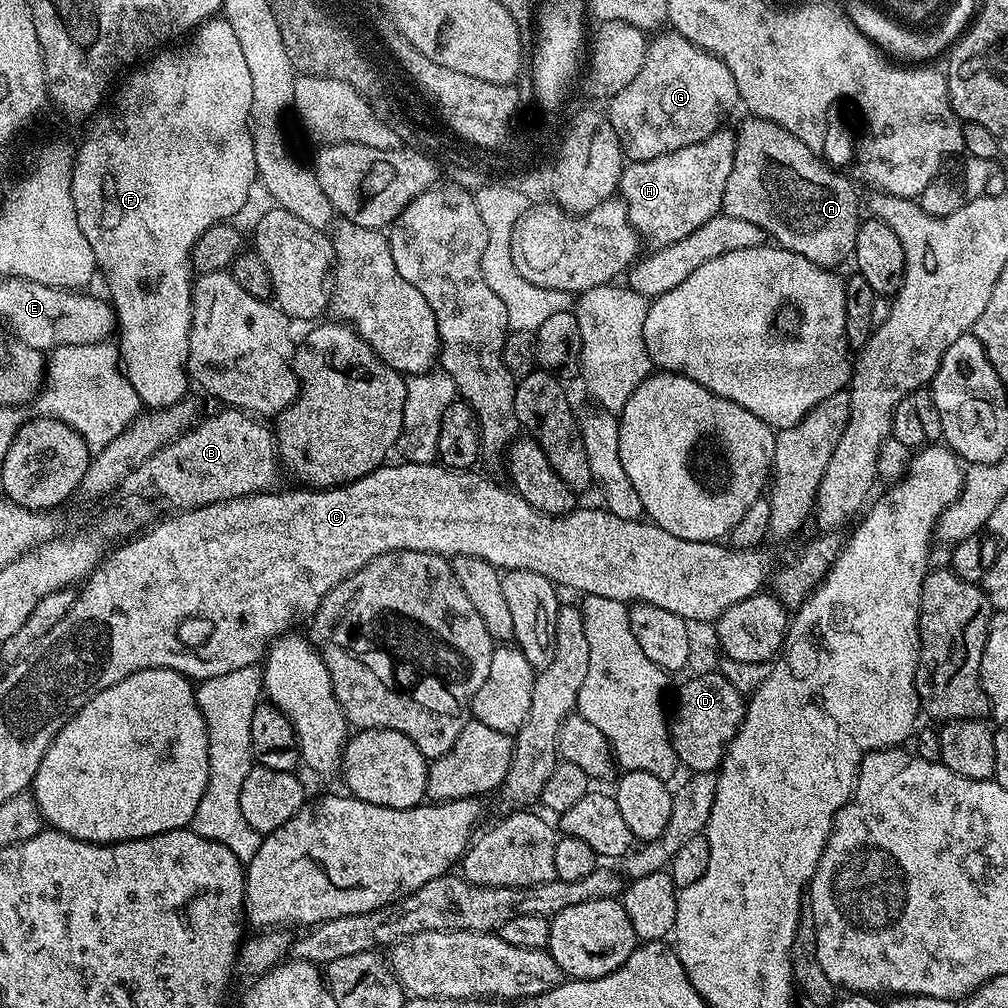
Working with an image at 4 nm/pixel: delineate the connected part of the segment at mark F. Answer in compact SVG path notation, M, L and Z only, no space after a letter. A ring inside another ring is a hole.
M213 18L204 21L199 28L191 33L189 44L181 48L168 46L157 54L153 60L148 60L137 72L128 76L128 81L116 92L116 97L107 106L101 107L91 117L92 125L84 136L84 141L74 152L72 165L72 197L74 210L78 218L78 226L82 234L86 234L86 242L90 242L90 250L94 250L96 267L99 275L104 275L108 283L107 299L116 311L116 332L120 350L120 363L125 376L134 386L141 405L145 409L168 408L185 399L184 392L190 388L188 374L188 351L190 350L190 326L192 325L192 286L194 273L192 270L192 248L196 239L210 226L233 219L235 212L244 208L248 195L252 192L252 183L257 183L254 158L254 142L249 132L248 115L251 106L250 70L246 67L246 57L242 54L242 46L238 46L238 37L234 34L234 26L223 18Z

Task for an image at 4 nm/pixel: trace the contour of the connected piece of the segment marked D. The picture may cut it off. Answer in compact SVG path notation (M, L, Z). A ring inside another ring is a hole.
M719 670L690 677L681 686L680 693L676 696L676 709L671 709L670 712L670 731L677 761L683 767L685 764L689 773L716 772L724 761L724 751L728 749L728 743L731 742L740 729L745 707L745 697L727 681Z

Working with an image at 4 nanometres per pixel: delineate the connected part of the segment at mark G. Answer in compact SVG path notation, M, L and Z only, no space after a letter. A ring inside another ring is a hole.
M661 31L659 33L661 36L649 43L646 62L642 62L638 78L634 78L630 86L626 86L618 95L611 97L606 104L610 126L614 126L614 134L618 134L620 139L620 149L624 151L629 161L658 158L662 154L682 150L682 146L694 146L694 142L710 138L710 134L721 131L720 119L738 104L734 74L730 74L723 60L697 48L679 32L667 31Z

